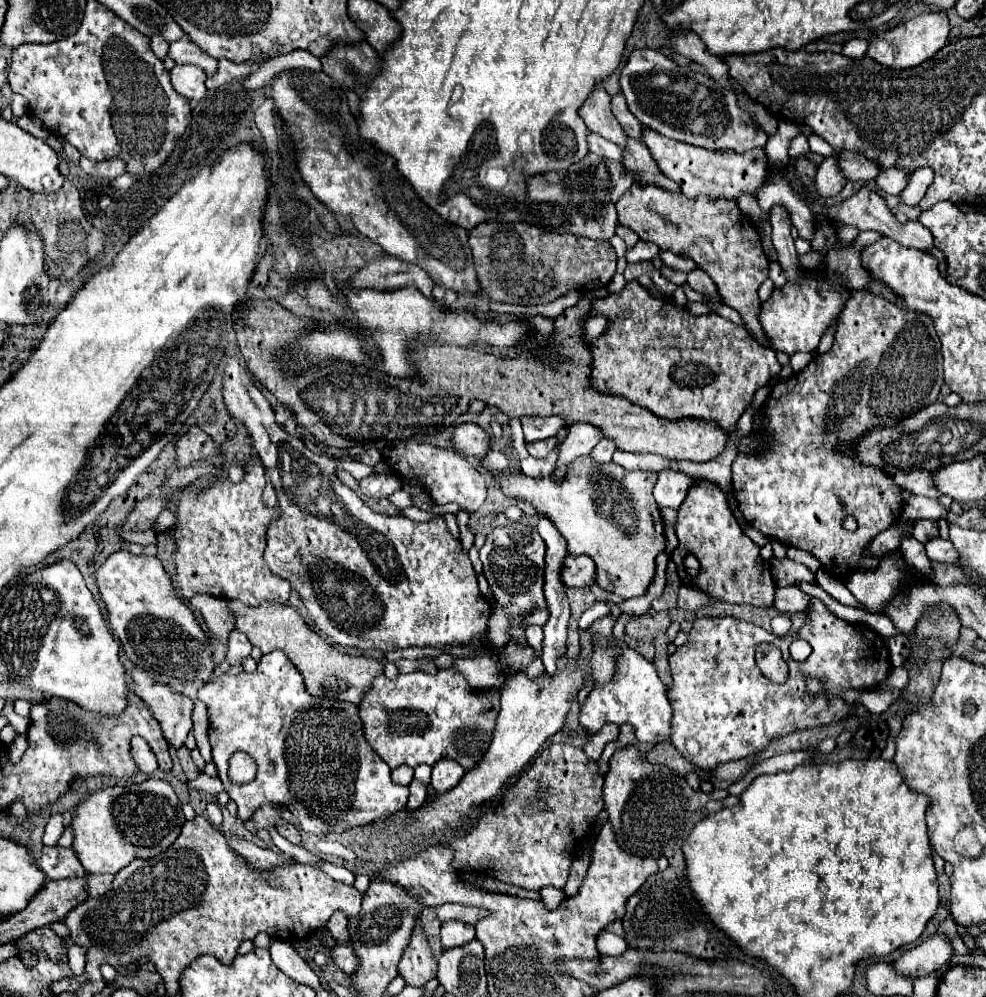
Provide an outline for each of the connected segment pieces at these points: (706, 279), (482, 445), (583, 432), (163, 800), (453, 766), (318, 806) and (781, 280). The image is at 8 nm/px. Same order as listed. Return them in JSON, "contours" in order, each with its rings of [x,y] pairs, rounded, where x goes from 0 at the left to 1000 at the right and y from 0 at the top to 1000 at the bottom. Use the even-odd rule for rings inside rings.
{"contours":[[[[706,269],[704,273],[698,275],[698,285],[708,293],[708,295],[714,295],[718,299],[726,299],[728,297],[728,291],[726,291],[726,285],[722,283],[722,279],[718,275],[714,275],[714,271]]],[[[479,423],[462,427],[462,431],[458,433],[458,443],[467,453],[485,461],[489,461],[497,451],[495,435],[485,425],[479,425]]],[[[584,423],[578,427],[578,433],[574,437],[574,441],[568,445],[568,453],[566,453],[566,463],[562,467],[562,481],[568,483],[572,481],[576,467],[586,459],[586,457],[594,457],[600,453],[600,449],[611,441],[611,433],[604,431],[600,425],[594,423]]],[[[166,782],[120,786],[91,796],[75,812],[75,855],[89,877],[120,877],[138,861],[156,861],[181,841],[189,820],[185,808]]],[[[448,760],[440,766],[438,770],[438,788],[444,796],[450,796],[454,792],[458,792],[467,780],[471,776],[471,770],[462,764],[462,762],[456,762],[456,760]]],[[[278,652],[278,654],[270,656],[270,658],[266,658],[266,662],[262,664],[262,670],[260,670],[256,676],[245,674],[245,676],[241,676],[241,678],[219,678],[219,680],[215,680],[215,682],[201,694],[201,700],[203,700],[205,704],[209,704],[209,708],[211,708],[211,718],[213,718],[213,736],[211,736],[211,740],[213,740],[213,746],[215,746],[215,760],[217,760],[217,766],[219,766],[219,770],[221,770],[221,778],[223,778],[223,782],[225,782],[225,786],[227,786],[227,790],[229,790],[229,796],[233,798],[233,802],[239,804],[241,818],[243,818],[245,822],[252,822],[260,810],[264,810],[264,808],[270,806],[270,800],[272,800],[274,804],[292,810],[292,812],[300,818],[300,822],[302,822],[302,826],[304,826],[304,830],[306,830],[308,835],[314,835],[314,837],[320,837],[320,839],[331,839],[331,837],[335,837],[335,835],[345,837],[345,835],[349,835],[349,832],[353,832],[353,830],[359,830],[359,828],[369,828],[369,826],[375,826],[375,824],[381,824],[381,822],[391,822],[391,820],[396,820],[398,816],[410,812],[410,808],[412,808],[412,804],[414,804],[416,792],[414,792],[414,788],[402,788],[402,786],[396,782],[396,770],[394,770],[394,766],[391,766],[391,764],[373,748],[373,744],[369,742],[367,722],[363,720],[363,708],[361,708],[361,706],[355,706],[355,704],[345,704],[345,702],[335,702],[335,700],[318,700],[318,698],[310,696],[304,674],[298,670],[298,666],[290,660],[288,654]],[[237,754],[249,754],[249,756],[254,756],[254,758],[258,760],[258,764],[260,764],[260,768],[262,768],[262,774],[260,774],[260,780],[258,780],[256,784],[245,786],[245,788],[233,784],[233,780],[231,780],[231,768],[233,768],[233,758],[235,758]]],[[[782,262],[780,265],[780,279],[788,289],[795,287],[798,283],[796,273],[788,262]]]]}

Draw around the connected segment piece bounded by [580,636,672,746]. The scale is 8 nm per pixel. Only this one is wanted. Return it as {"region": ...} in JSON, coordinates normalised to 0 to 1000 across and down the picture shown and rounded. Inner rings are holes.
{"region":[[[604,638],[604,644],[609,650],[621,650],[621,648],[627,650],[625,672],[619,684],[606,684],[602,692],[594,698],[588,712],[588,728],[594,730],[598,736],[604,736],[617,724],[627,728],[641,726],[645,732],[645,740],[649,744],[657,744],[661,748],[680,744],[682,708],[675,698],[675,688],[671,686],[663,664],[655,662],[649,654],[635,648],[633,644],[625,644],[613,638]]]}

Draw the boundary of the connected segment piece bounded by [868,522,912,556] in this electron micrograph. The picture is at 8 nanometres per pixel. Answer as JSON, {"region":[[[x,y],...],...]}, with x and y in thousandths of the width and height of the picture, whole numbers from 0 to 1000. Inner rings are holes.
{"region":[[[915,524],[915,528],[909,528],[909,530],[905,528],[905,530],[892,534],[892,536],[886,538],[886,542],[882,544],[880,554],[882,554],[884,558],[892,558],[895,554],[899,556],[899,554],[911,550],[915,536],[921,536],[921,534],[923,534],[923,528],[925,528],[925,524]]]}

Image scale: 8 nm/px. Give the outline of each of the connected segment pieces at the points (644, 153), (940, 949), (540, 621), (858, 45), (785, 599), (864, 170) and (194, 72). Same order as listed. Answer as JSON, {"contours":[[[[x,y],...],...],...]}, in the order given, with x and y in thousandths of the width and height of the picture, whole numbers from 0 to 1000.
{"contours":[[[[637,136],[637,144],[633,146],[631,152],[633,152],[633,166],[645,175],[647,183],[665,185],[680,193],[690,193],[690,189],[680,179],[669,175],[663,158],[659,156],[659,152],[651,140],[643,140]]],[[[947,937],[939,945],[919,953],[905,969],[911,977],[931,983],[951,975],[955,969],[961,967],[963,959],[966,949],[953,937]]],[[[542,610],[542,612],[538,612],[538,614],[533,614],[533,616],[529,618],[529,626],[531,626],[531,628],[538,628],[538,626],[552,628],[554,622],[556,622],[556,614],[550,612],[550,610]]],[[[864,38],[856,44],[854,48],[854,54],[858,56],[864,56],[864,58],[874,58],[878,54],[878,48],[880,48],[880,40],[872,40],[872,38]]],[[[797,588],[787,592],[785,610],[793,616],[805,616],[805,614],[819,614],[822,598],[815,596],[809,588]]],[[[850,150],[848,154],[850,154],[850,169],[852,169],[852,173],[856,175],[856,179],[860,179],[864,183],[870,183],[870,181],[884,183],[890,177],[890,173],[892,173],[890,166],[886,162],[882,162],[880,158],[876,158],[876,156],[872,158],[868,154],[868,162],[862,162],[864,152]]],[[[178,64],[174,70],[172,70],[172,78],[174,78],[174,86],[176,90],[191,98],[191,100],[205,100],[207,94],[209,94],[209,86],[207,86],[207,80],[209,80],[209,74],[205,68],[201,66],[195,66],[195,64]]]]}

